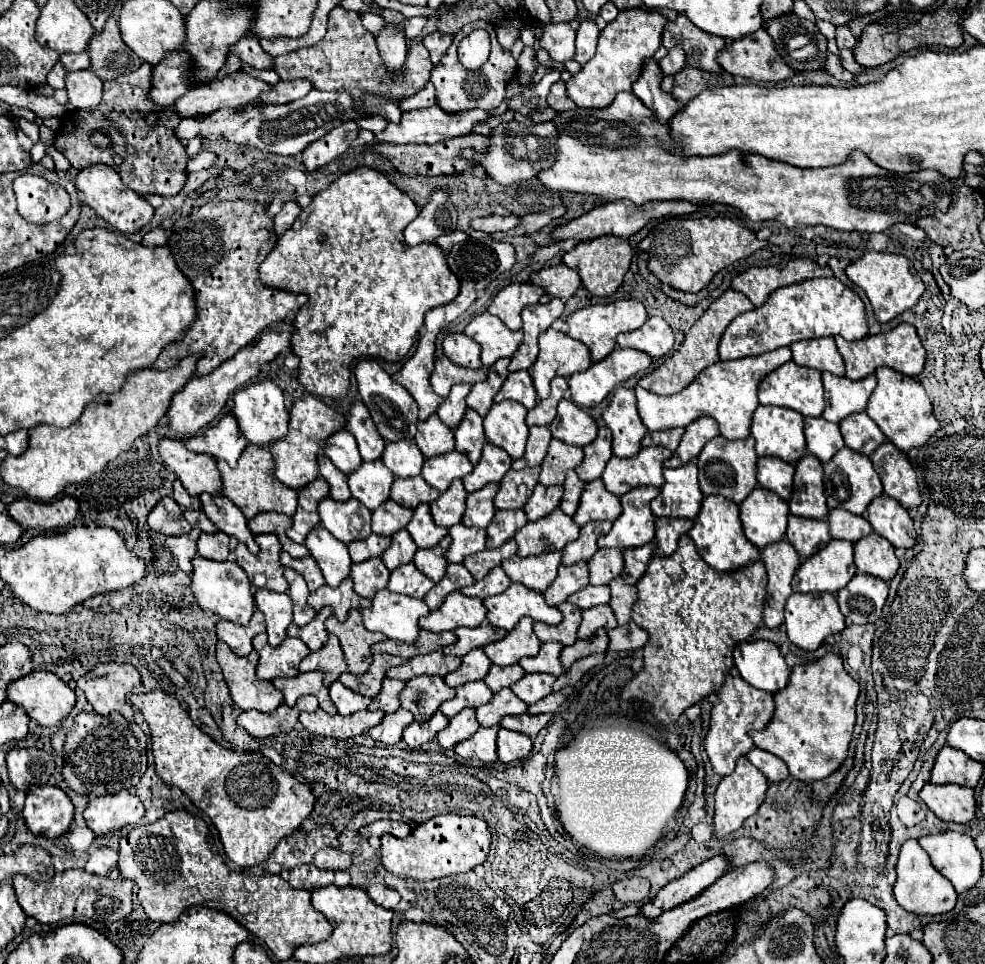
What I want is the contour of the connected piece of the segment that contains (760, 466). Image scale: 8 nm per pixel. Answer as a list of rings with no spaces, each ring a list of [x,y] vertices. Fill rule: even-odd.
[[[761,457],[757,463],[757,481],[761,483],[761,487],[777,493],[779,497],[783,497],[783,501],[791,499],[793,475],[795,467],[775,457]]]

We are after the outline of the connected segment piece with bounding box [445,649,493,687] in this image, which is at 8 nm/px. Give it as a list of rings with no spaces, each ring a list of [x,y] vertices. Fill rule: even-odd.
[[[473,649],[471,653],[467,653],[463,657],[463,663],[457,671],[449,673],[445,677],[445,683],[449,687],[459,687],[459,685],[465,685],[469,681],[481,681],[487,673],[489,673],[489,667],[491,667],[491,659],[483,653],[483,649]]]

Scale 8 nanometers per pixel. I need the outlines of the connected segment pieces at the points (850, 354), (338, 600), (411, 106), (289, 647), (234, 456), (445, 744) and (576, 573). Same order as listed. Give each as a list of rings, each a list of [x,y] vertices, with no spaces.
[[[907,323],[897,325],[895,329],[891,329],[889,333],[879,333],[879,335],[867,335],[865,339],[859,341],[845,341],[843,337],[835,337],[837,349],[845,361],[845,377],[847,379],[863,379],[867,375],[873,375],[877,367],[891,367],[907,377],[917,377],[923,367],[925,367],[925,349],[915,333],[915,329]]]
[[[347,577],[347,579],[343,579],[343,583],[341,583],[339,587],[323,585],[321,589],[313,591],[313,593],[309,595],[309,605],[311,605],[315,611],[321,611],[325,605],[329,605],[329,607],[335,611],[335,617],[337,617],[339,621],[345,621],[351,609],[371,607],[371,601],[359,597],[359,595],[353,591],[353,581]]]
[[[425,85],[417,95],[409,97],[409,99],[403,99],[399,103],[399,109],[401,113],[409,113],[409,111],[415,111],[415,109],[425,109],[425,107],[433,107],[435,105],[435,91],[433,91],[433,85]]]
[[[259,633],[253,639],[253,647],[259,653],[257,677],[265,681],[273,681],[277,677],[297,677],[301,659],[311,653],[309,647],[295,637],[287,637],[279,647],[271,647],[265,633]]]
[[[225,415],[217,425],[209,427],[205,433],[191,437],[185,447],[195,453],[209,453],[215,459],[223,459],[229,467],[237,465],[239,455],[247,447],[247,439],[239,433],[239,425],[233,415]]]
[[[467,707],[463,709],[461,713],[457,713],[457,717],[453,717],[447,725],[447,729],[443,729],[439,735],[437,735],[437,741],[443,749],[453,749],[457,743],[473,737],[479,729],[479,721],[475,717],[475,709]]]
[[[577,563],[571,567],[561,565],[557,579],[553,581],[553,585],[543,595],[545,595],[547,605],[559,605],[559,603],[567,601],[569,595],[581,591],[587,585],[589,585],[587,563]]]

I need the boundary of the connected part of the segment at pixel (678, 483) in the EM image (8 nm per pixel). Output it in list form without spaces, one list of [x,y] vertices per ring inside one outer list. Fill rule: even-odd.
[[[687,463],[677,469],[663,469],[665,483],[657,499],[651,501],[655,517],[677,517],[695,519],[699,515],[699,505],[703,503],[703,493],[697,481],[697,465]]]

